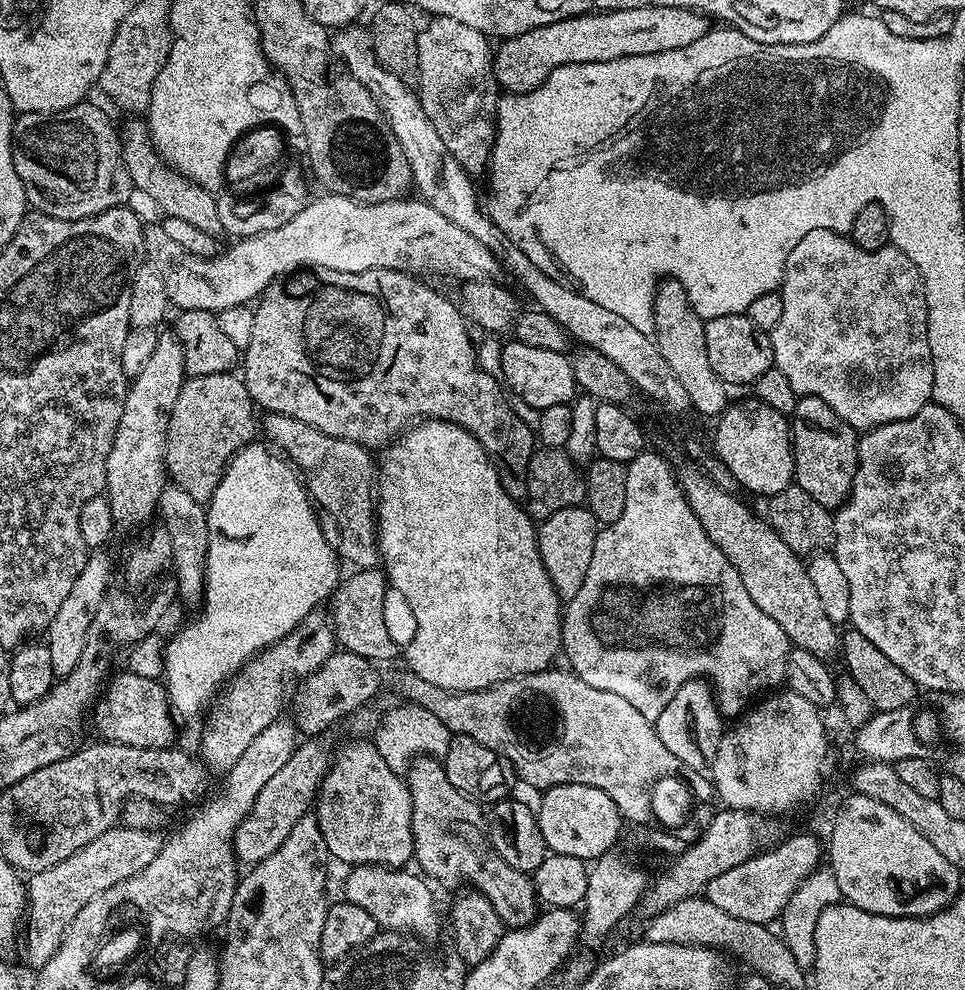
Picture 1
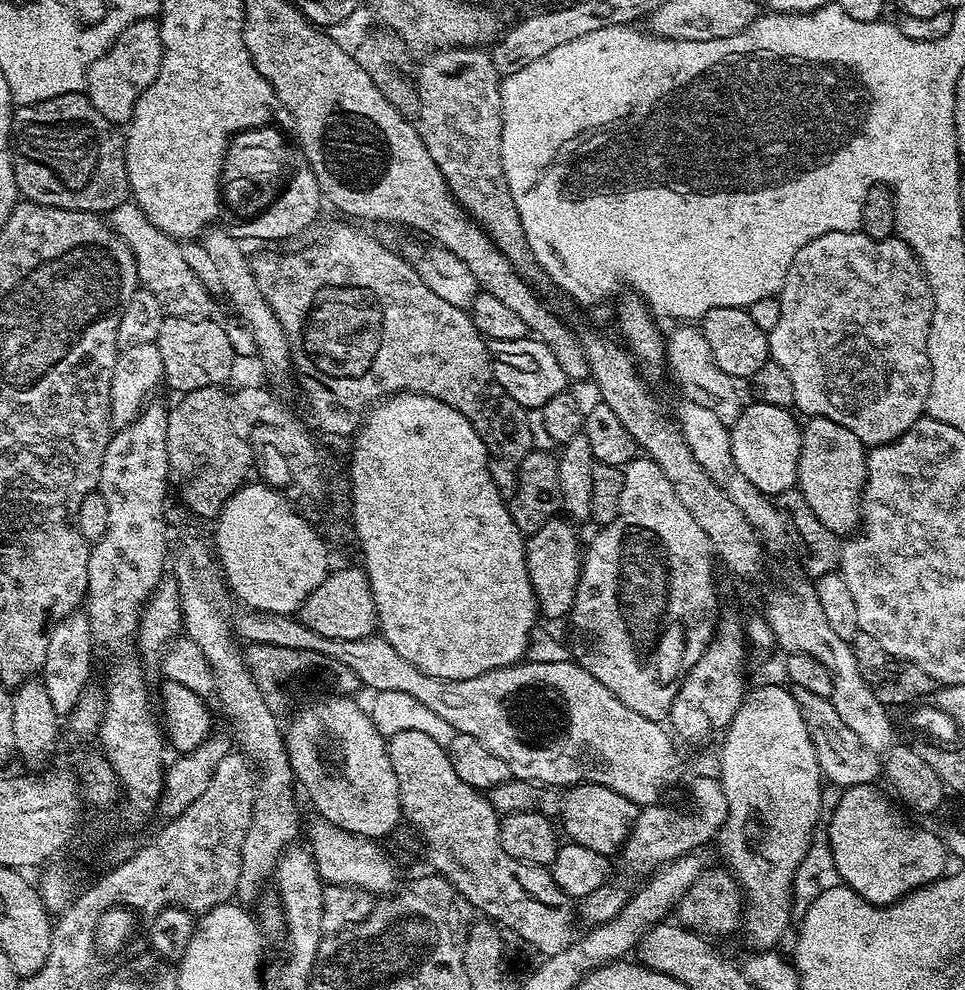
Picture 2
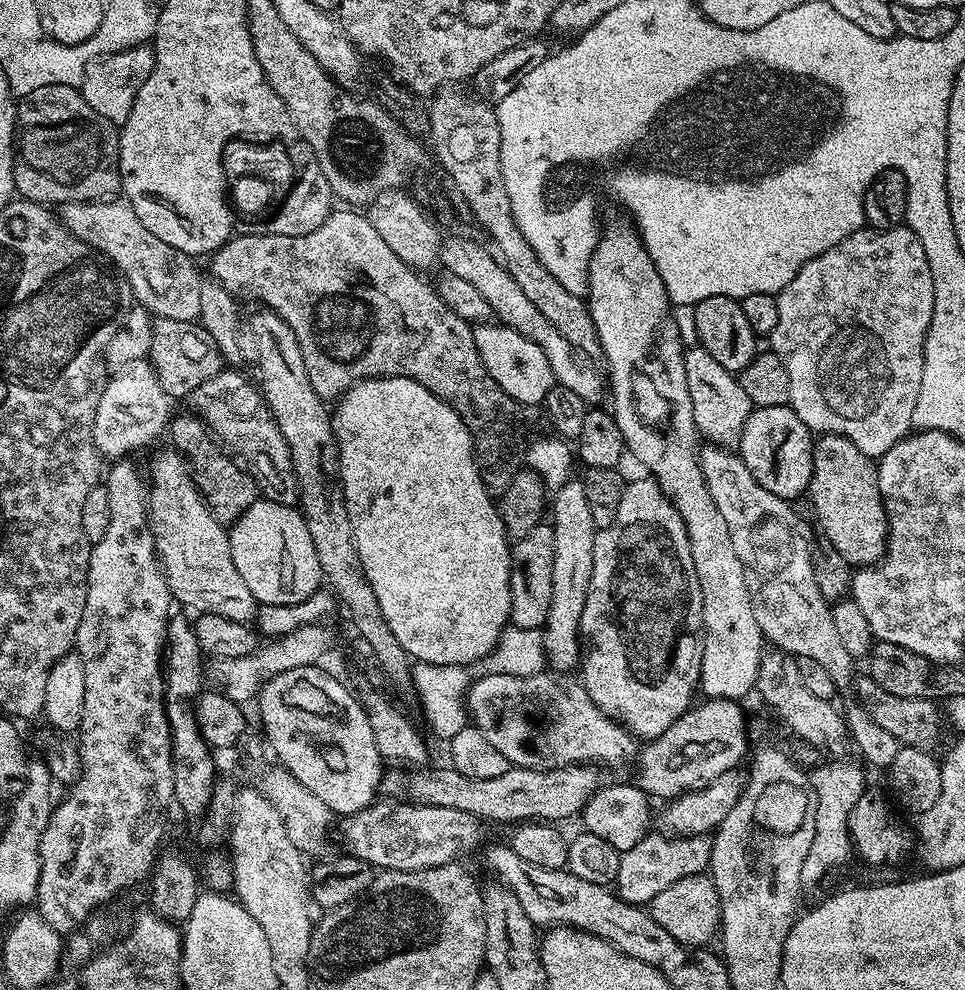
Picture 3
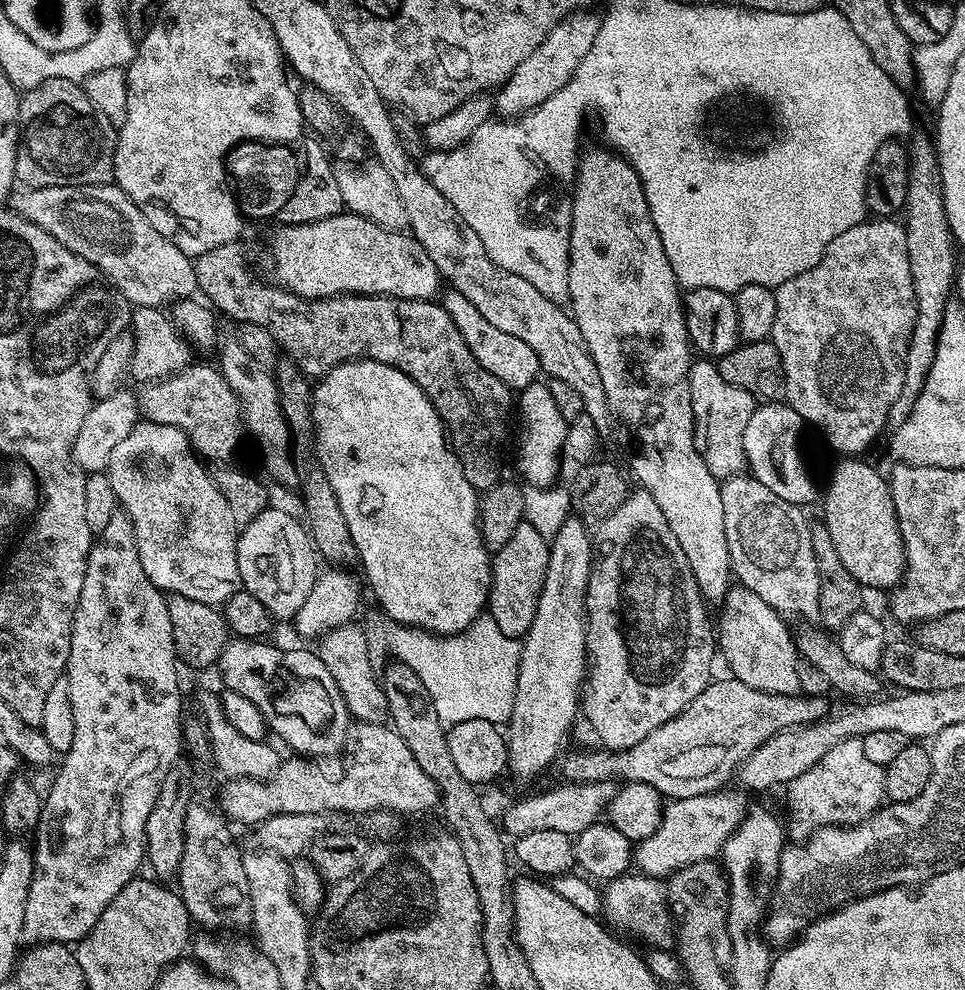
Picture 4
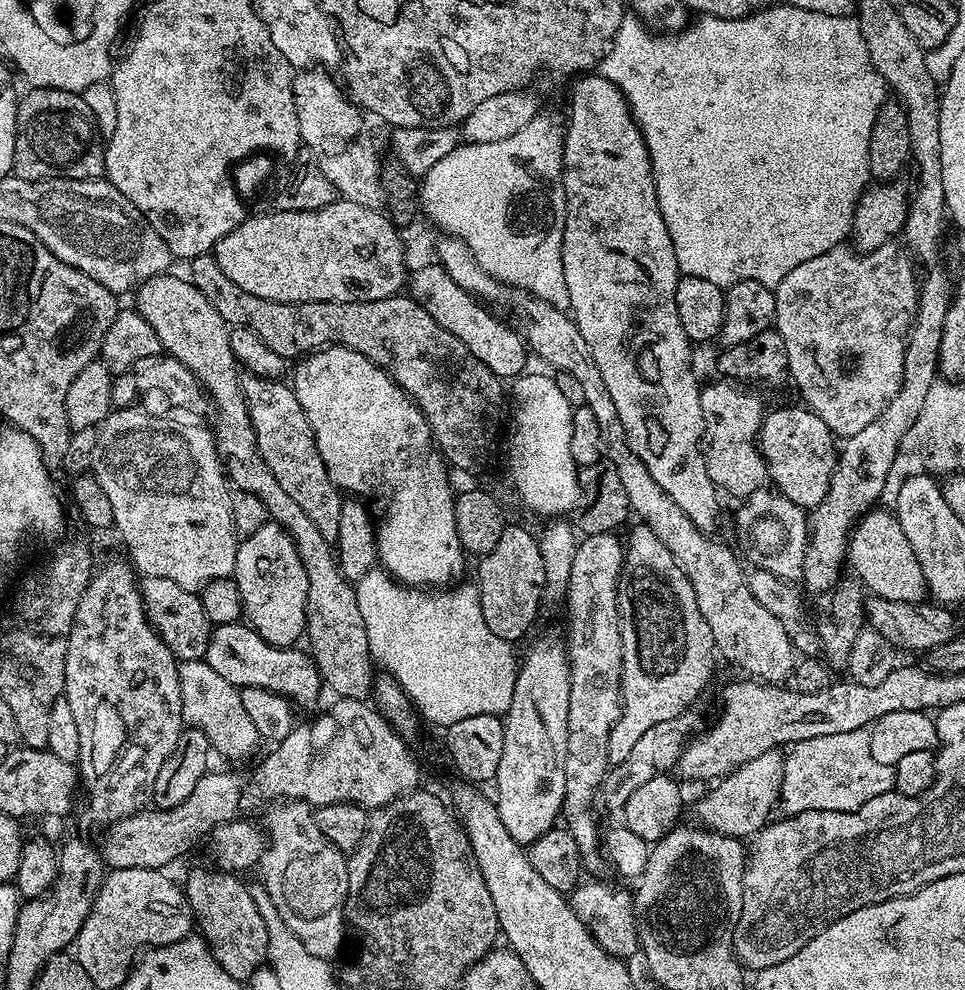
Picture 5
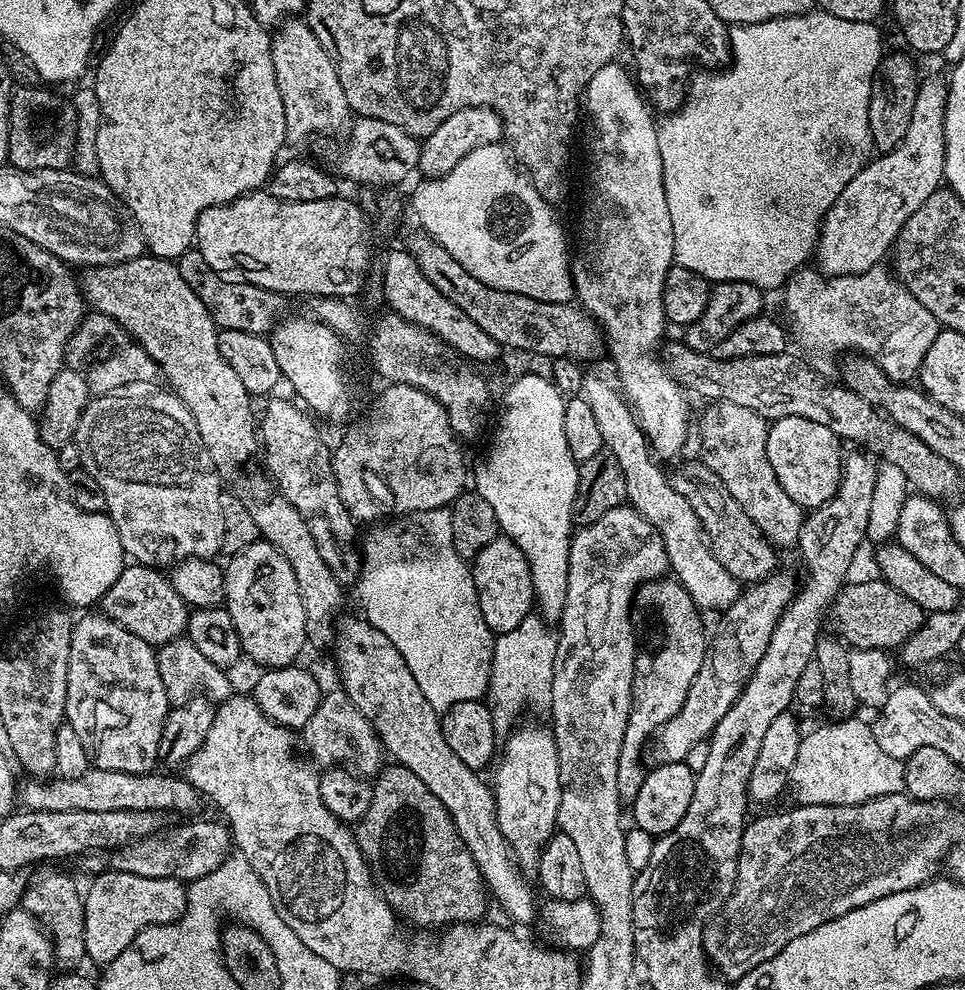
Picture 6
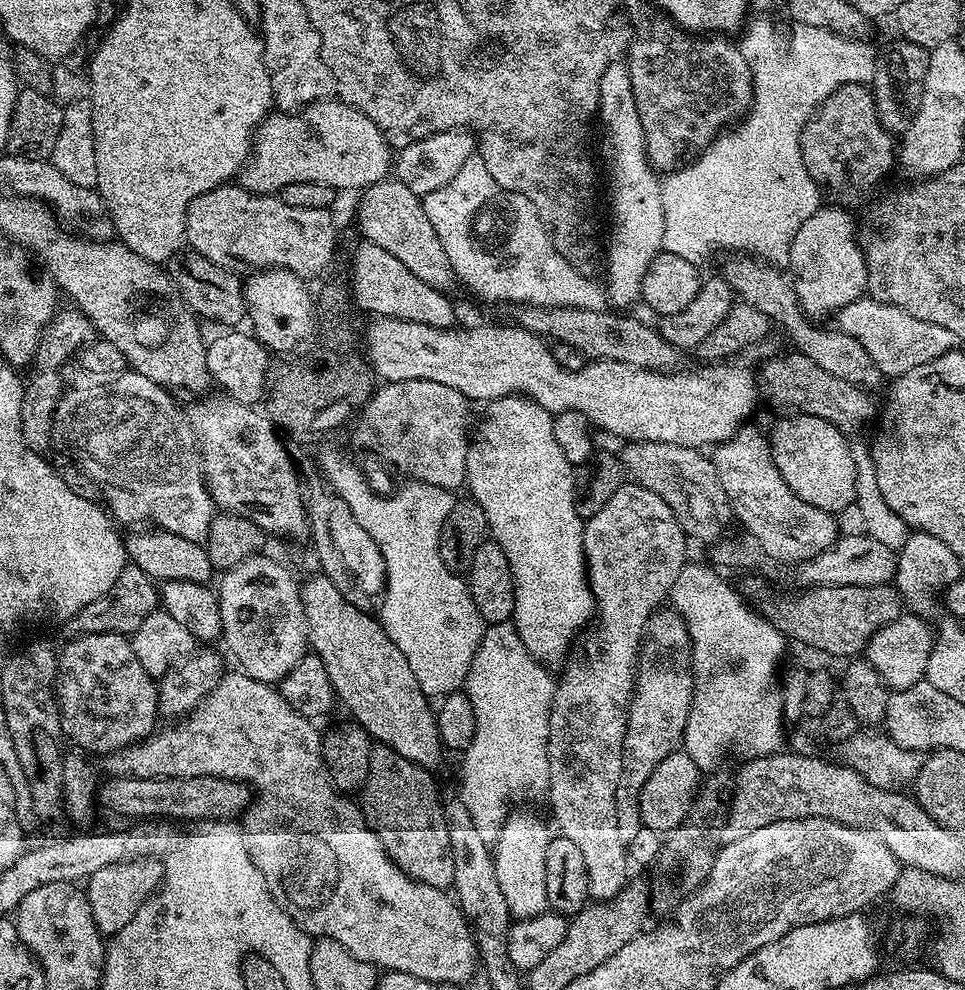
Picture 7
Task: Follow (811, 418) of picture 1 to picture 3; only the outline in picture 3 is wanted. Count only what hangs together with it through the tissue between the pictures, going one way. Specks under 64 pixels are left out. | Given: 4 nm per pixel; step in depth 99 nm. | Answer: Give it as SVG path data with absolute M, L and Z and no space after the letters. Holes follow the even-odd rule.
M823 433L812 449L812 477L806 496L814 506L815 523L820 524L819 535L830 538L830 546L834 546L834 550L838 550L838 554L842 554L842 558L853 566L878 564L888 549L888 519L882 494L878 490L876 465L877 461L862 454L862 450L858 450L850 438L838 434Z

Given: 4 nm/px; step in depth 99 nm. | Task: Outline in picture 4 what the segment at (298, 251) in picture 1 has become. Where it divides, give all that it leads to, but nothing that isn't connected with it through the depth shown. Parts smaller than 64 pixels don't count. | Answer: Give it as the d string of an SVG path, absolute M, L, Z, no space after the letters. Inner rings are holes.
M115 183L98 186L42 186L24 188L11 197L11 211L42 226L58 238L66 250L86 258L137 308L163 309L173 301L191 297L197 291L193 257L162 238Z

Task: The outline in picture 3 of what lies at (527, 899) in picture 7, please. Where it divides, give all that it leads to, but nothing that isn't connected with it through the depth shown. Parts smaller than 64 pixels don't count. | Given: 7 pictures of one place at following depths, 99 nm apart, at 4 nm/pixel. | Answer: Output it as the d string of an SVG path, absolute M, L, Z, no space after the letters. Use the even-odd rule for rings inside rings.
M573 478L555 491L556 501L550 504L550 523L554 530L554 590L550 614L543 626L544 659L552 670L572 670L581 663L580 619L582 606L590 586L594 566L594 538L598 529L590 512L583 479Z

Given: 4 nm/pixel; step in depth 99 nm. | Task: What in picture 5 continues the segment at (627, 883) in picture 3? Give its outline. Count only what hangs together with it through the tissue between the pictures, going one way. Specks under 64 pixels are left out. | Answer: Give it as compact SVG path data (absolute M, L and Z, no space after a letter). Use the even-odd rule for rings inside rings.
M773 750L766 754L758 754L758 758L729 772L719 781L718 786L709 787L712 789L697 802L696 816L700 819L697 821L707 829L727 836L737 838L755 836L765 824L769 823L773 815L772 807L777 807L783 784L784 762L785 753Z

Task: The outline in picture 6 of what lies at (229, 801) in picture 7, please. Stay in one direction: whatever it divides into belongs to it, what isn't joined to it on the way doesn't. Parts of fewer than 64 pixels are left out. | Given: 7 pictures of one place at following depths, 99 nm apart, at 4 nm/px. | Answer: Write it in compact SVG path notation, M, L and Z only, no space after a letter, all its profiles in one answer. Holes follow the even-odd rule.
M88 767L86 774L82 774L78 778L48 778L41 782L36 778L25 779L25 784L19 785L18 800L27 811L30 812L57 812L58 810L128 810L134 812L159 812L167 814L167 812L177 812L178 815L184 816L180 818L188 818L200 808L202 797L196 791L196 787L189 780L181 778L176 774L168 774L172 776L156 776L157 774L126 774L116 770L102 770L101 768Z

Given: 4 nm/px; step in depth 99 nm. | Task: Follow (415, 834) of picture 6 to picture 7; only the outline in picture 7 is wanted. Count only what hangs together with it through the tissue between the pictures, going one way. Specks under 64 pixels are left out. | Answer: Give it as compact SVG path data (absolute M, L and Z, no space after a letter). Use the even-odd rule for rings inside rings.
M373 747L370 770L362 789L362 811L388 857L411 880L448 890L453 887L454 859L440 801L441 789L432 776L435 775L429 769L410 762L410 758L402 758L402 754L394 750Z

